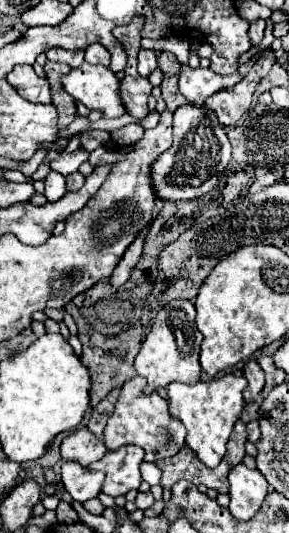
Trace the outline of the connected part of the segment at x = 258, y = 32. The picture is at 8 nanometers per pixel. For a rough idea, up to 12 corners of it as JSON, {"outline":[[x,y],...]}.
{"outline":[[266,21],[250,23],[250,39],[258,45],[264,37]]}

